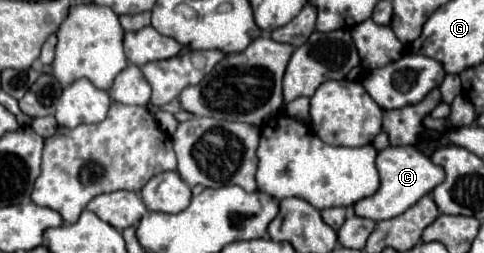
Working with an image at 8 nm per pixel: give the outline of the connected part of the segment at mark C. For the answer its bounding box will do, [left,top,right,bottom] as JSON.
[353,145,445,221]

